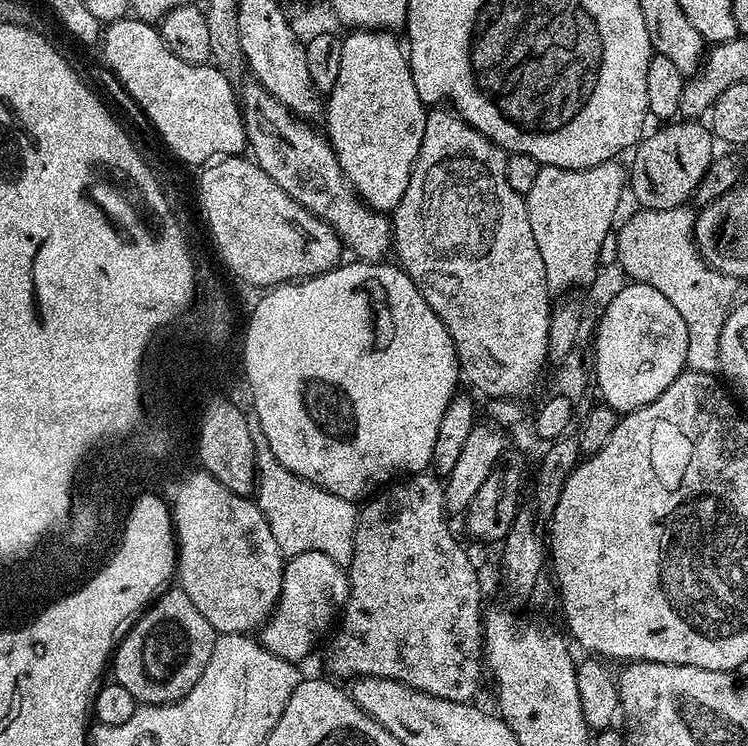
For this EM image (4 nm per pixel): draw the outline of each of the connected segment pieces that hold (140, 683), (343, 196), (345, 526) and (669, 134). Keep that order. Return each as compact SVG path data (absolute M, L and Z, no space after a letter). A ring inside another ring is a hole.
M168 590L163 593L145 611L144 615L132 625L124 639L116 646L114 653L114 668L116 664L115 683L126 686L130 694L141 705L146 704L171 704L174 700L180 700L202 678L202 670L206 670L206 662L210 662L210 654L214 650L214 642L217 638L216 629L202 618L202 610L190 602L190 598L182 590Z
M249 82L238 92L244 118L244 132L248 135L247 147L251 159L282 190L302 207L308 208L332 225L339 234L343 247L353 252L360 262L380 262L394 244L394 229L391 219L385 213L375 212L369 208L352 190L351 184L340 169L332 145L323 135L312 129L311 123L305 122L296 113L291 112L284 104L280 104L260 84Z
M256 412L247 413L246 426L250 426L250 438L256 451L258 503L266 522L270 522L270 534L274 534L274 542L278 542L280 551L288 558L307 552L321 552L334 558L336 564L347 566L352 561L354 550L357 505L286 470L286 466L274 458L274 450L270 450L266 434L262 434Z
M681 119L681 124L668 122L657 132L649 131L635 145L636 157L630 164L630 192L636 195L640 208L678 208L689 203L696 195L707 168L714 161L714 137L707 127L691 119Z

